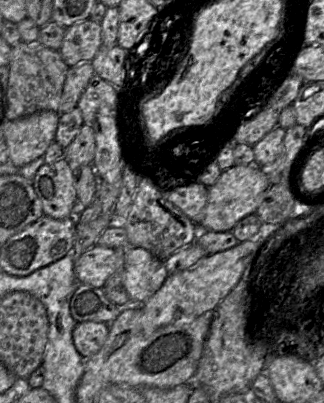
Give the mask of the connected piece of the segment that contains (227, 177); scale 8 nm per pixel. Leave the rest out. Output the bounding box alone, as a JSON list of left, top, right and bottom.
[197,155,270,231]

